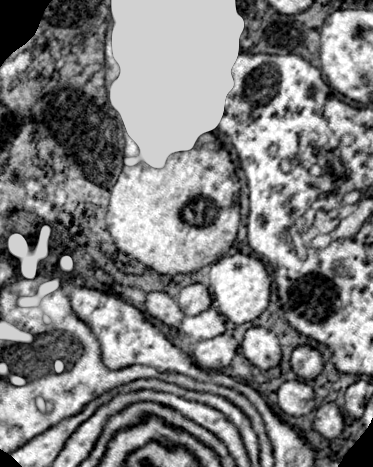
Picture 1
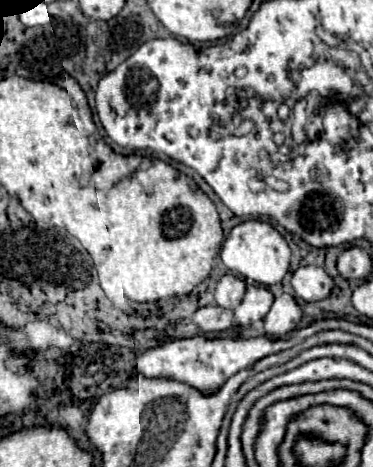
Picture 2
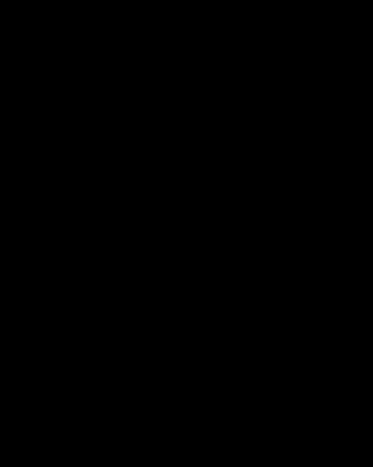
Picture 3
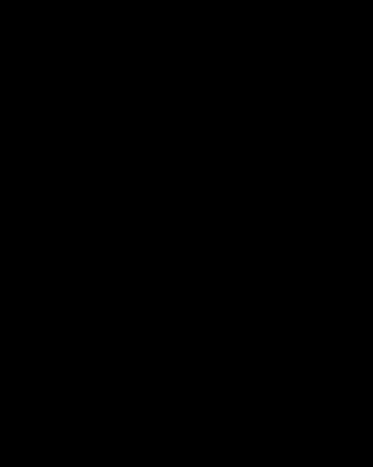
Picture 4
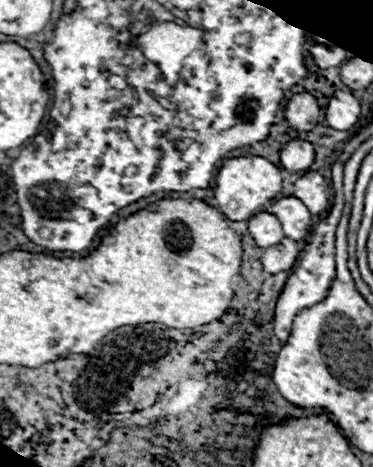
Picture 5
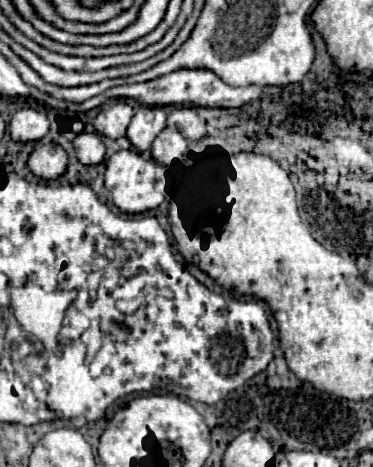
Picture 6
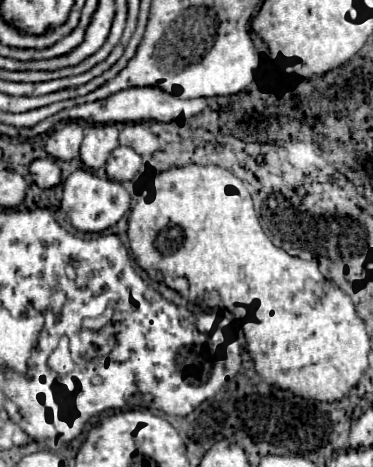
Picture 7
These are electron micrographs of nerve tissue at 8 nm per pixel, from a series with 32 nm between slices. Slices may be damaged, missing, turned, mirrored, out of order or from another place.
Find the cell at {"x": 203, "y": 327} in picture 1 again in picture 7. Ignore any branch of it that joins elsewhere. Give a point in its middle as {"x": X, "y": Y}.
{"x": 100, "y": 141}

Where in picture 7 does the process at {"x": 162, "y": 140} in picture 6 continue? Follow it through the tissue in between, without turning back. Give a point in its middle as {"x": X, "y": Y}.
{"x": 123, "y": 165}

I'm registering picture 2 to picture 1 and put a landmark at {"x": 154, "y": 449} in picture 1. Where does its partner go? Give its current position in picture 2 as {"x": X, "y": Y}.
{"x": 298, "y": 431}

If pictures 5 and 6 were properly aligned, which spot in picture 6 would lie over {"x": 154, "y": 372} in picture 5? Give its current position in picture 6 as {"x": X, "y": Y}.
{"x": 344, "y": 190}

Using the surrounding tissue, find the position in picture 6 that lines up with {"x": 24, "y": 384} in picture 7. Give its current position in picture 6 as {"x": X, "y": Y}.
{"x": 53, "y": 359}

